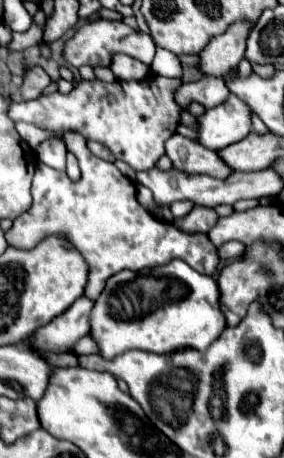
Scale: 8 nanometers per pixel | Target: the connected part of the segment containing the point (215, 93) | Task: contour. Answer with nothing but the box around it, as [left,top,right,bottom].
[176,76,228,108]

